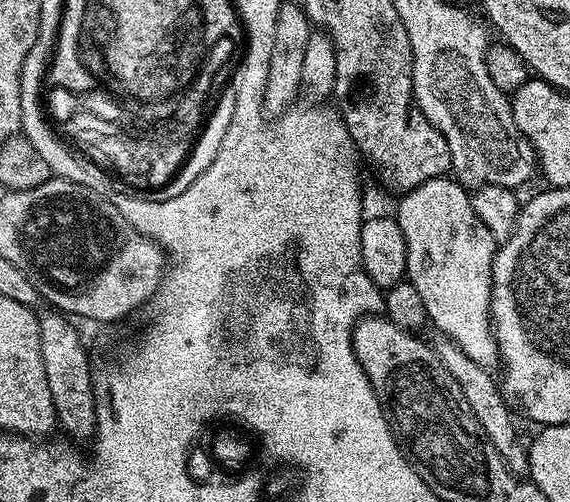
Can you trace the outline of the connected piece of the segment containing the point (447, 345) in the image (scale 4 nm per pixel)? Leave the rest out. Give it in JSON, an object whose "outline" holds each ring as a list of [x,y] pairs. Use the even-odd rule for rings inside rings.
{"outline":[[[438,336],[436,340],[433,343],[435,354],[445,365],[446,371],[457,381],[457,385],[463,394],[465,394],[465,399],[469,402],[469,407],[472,409],[474,416],[477,417],[485,437],[493,445],[493,449],[497,449],[501,461],[505,461],[505,465],[516,477],[526,476],[529,472],[528,444],[515,439],[515,419],[511,416],[509,411],[509,409],[511,410],[510,404],[496,378],[494,381],[491,377],[492,372],[488,368],[473,361],[447,336]]]}

